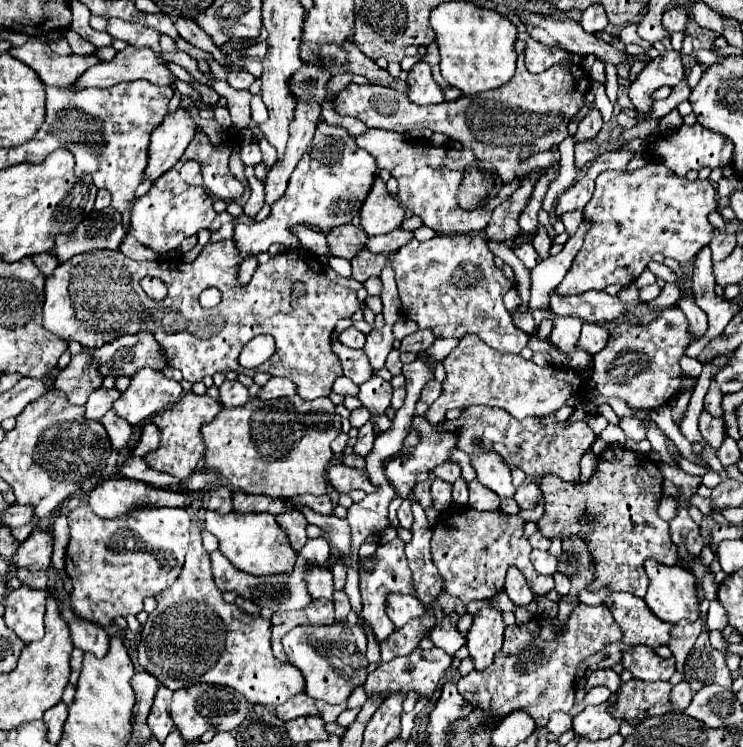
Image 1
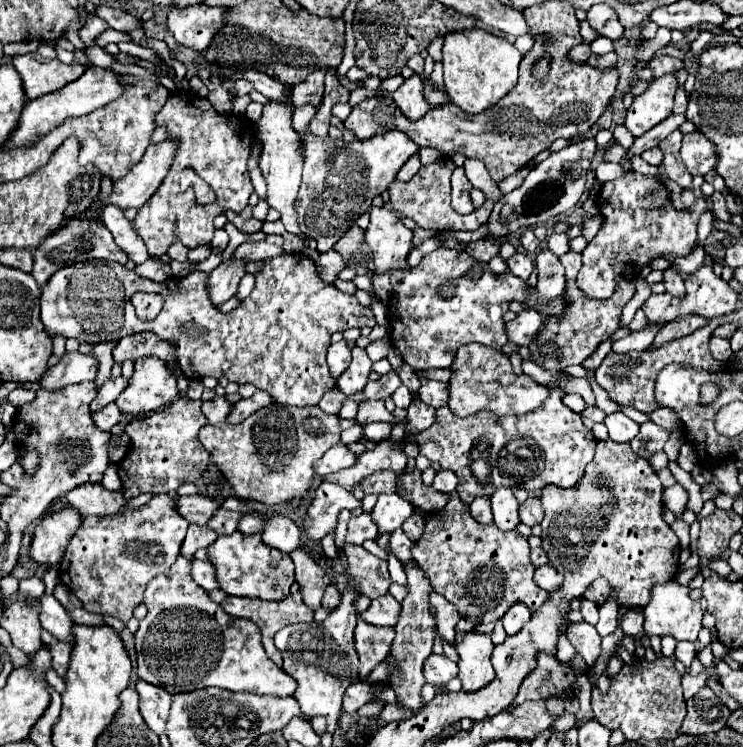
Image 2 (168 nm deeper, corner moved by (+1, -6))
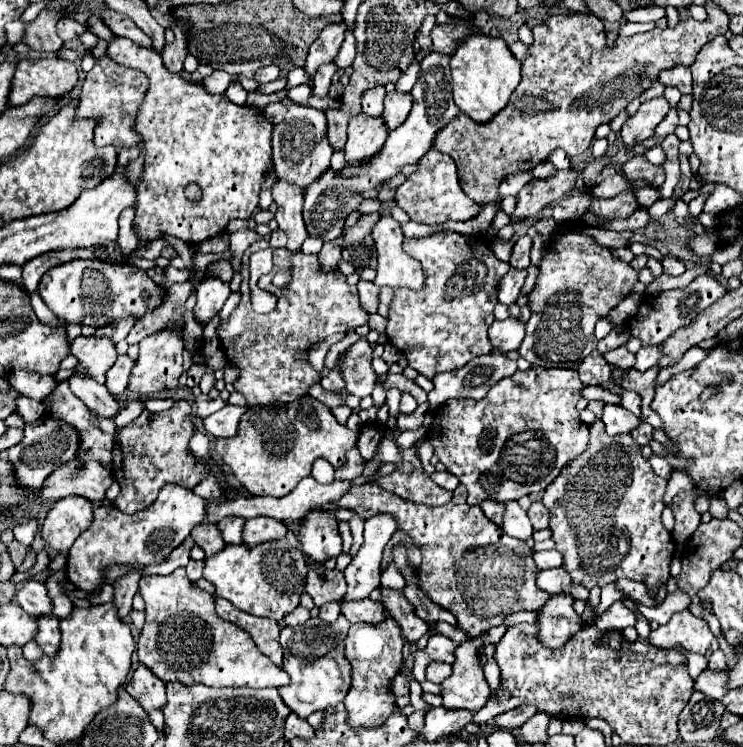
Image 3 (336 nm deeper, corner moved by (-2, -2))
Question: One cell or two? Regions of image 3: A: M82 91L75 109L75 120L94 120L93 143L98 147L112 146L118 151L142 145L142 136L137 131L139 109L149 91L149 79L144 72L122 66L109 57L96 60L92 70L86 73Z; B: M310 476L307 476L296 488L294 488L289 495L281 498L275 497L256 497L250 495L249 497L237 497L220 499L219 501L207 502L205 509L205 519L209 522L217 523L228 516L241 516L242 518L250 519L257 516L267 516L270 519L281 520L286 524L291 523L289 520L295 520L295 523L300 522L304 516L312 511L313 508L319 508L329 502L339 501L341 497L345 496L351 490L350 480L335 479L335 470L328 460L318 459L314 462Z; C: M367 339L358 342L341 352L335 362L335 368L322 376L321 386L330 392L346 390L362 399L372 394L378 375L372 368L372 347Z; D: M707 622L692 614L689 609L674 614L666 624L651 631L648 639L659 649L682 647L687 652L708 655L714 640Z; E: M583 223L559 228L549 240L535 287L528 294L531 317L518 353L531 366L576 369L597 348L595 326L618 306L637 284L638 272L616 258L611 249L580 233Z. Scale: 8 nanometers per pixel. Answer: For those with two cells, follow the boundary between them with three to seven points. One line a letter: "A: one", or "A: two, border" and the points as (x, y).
A: one
B: two, border (310, 475), (321, 483), (327, 483), (335, 479)
C: two, border (346, 352), (345, 357), (341, 361), (341, 377), (344, 380), (345, 389)
D: one
E: one

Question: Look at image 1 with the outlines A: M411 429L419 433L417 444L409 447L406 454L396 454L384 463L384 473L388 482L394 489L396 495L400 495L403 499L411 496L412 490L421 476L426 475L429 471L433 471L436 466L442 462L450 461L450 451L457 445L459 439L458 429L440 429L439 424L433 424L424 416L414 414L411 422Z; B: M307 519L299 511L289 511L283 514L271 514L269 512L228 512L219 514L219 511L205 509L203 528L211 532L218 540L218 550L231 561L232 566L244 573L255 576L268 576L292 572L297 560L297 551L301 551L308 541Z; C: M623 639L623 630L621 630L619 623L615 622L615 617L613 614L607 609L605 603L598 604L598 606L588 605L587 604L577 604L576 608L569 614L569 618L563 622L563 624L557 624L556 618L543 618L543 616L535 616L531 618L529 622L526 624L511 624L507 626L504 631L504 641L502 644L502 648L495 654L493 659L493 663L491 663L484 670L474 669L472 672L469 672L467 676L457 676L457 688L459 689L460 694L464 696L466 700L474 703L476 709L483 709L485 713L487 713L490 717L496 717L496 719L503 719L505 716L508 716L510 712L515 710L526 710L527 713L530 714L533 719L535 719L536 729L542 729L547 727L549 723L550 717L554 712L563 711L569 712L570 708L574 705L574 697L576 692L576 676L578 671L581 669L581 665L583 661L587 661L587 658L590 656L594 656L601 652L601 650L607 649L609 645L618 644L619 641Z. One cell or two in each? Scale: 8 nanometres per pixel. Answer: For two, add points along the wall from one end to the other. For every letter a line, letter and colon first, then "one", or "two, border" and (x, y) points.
A: one
B: two, border (277, 516), (278, 523), (287, 532), (290, 544), (296, 551)
C: one

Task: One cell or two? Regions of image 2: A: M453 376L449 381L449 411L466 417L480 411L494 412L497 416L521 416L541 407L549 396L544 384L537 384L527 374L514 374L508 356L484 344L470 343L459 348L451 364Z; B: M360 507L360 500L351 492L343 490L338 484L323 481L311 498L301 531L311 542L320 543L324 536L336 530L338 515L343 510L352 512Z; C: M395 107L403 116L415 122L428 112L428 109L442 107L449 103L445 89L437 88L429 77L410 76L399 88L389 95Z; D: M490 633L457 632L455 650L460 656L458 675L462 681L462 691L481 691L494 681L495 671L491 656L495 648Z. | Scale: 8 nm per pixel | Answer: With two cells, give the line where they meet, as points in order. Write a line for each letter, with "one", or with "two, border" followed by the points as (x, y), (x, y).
A: one
B: one
C: two, border (423, 77), (421, 80), (422, 94), (429, 108)
D: one

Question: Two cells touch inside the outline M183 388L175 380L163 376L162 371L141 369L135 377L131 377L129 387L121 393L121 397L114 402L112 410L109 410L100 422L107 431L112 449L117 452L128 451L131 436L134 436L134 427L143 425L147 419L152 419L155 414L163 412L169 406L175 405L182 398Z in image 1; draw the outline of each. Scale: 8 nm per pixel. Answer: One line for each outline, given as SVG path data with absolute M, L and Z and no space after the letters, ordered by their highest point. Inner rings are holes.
M141 369L135 377L131 377L129 387L114 402L112 410L131 427L137 427L175 405L183 392L181 384L163 376L162 371Z
M109 410L109 412L101 418L100 422L103 423L103 427L105 427L107 431L112 449L117 452L121 452L121 450L128 451L129 441L131 440L131 436L134 436L134 427L131 427L131 425L127 423L127 421L124 421L123 418L120 418L120 416L117 416L115 410Z

